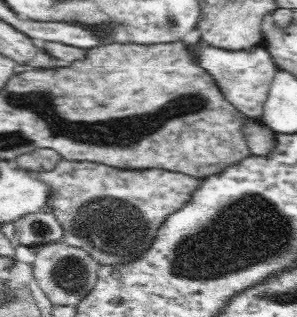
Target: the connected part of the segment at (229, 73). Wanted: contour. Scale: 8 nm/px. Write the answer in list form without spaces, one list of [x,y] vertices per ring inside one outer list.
[[[200,41],[195,44],[187,44],[185,48],[187,48],[191,60],[211,74],[211,78],[219,86],[221,94],[225,96],[225,101],[237,108],[244,116],[261,120],[271,83],[273,83],[275,74],[280,70],[262,44],[239,51],[227,51]]]

